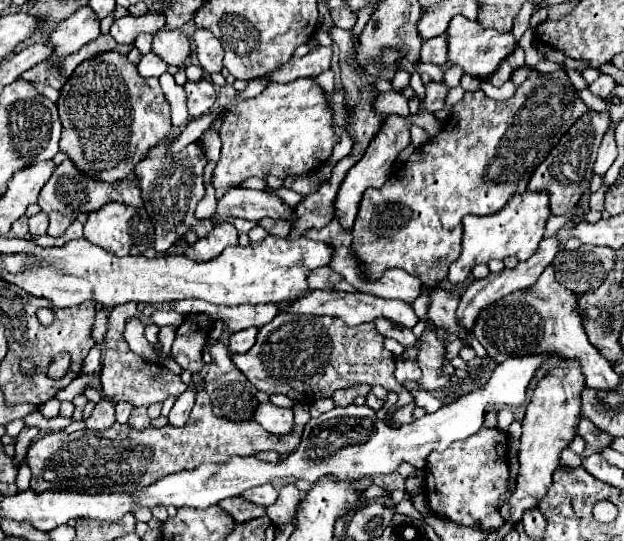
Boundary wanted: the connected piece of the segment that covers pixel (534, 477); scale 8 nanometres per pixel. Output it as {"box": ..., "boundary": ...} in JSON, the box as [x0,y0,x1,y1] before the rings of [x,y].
{"box":[500,361,584,523],"boundary":[[[576,361],[558,363],[534,389],[532,401],[528,405],[526,417],[522,421],[522,437],[520,437],[520,455],[518,455],[518,477],[514,491],[508,501],[500,507],[500,515],[506,523],[520,523],[522,515],[530,509],[538,507],[538,501],[546,495],[552,485],[552,473],[560,467],[560,453],[576,435],[576,425],[580,421],[580,391],[584,387],[582,371]]]}

